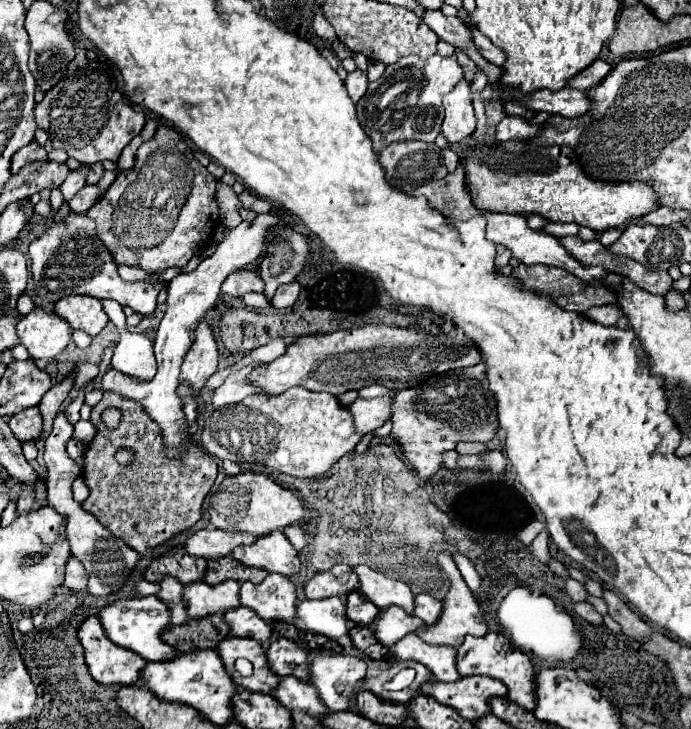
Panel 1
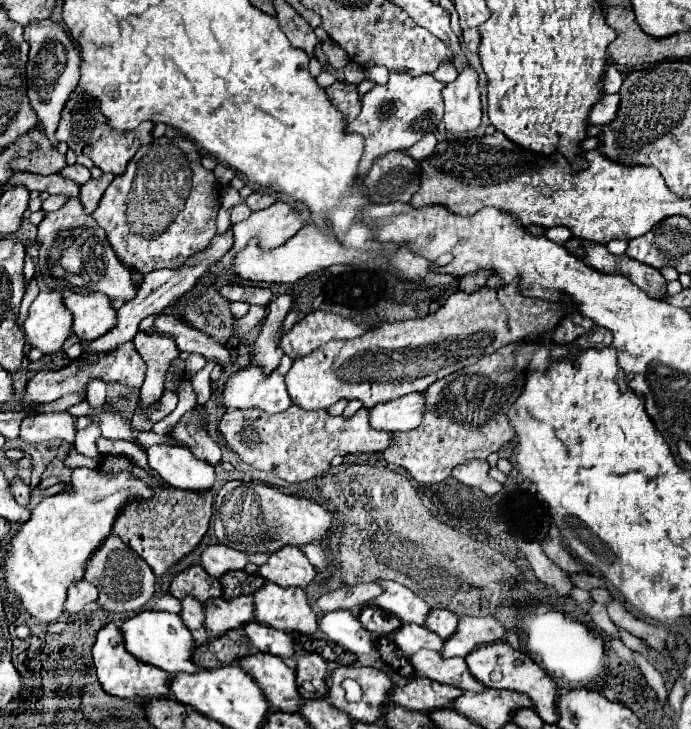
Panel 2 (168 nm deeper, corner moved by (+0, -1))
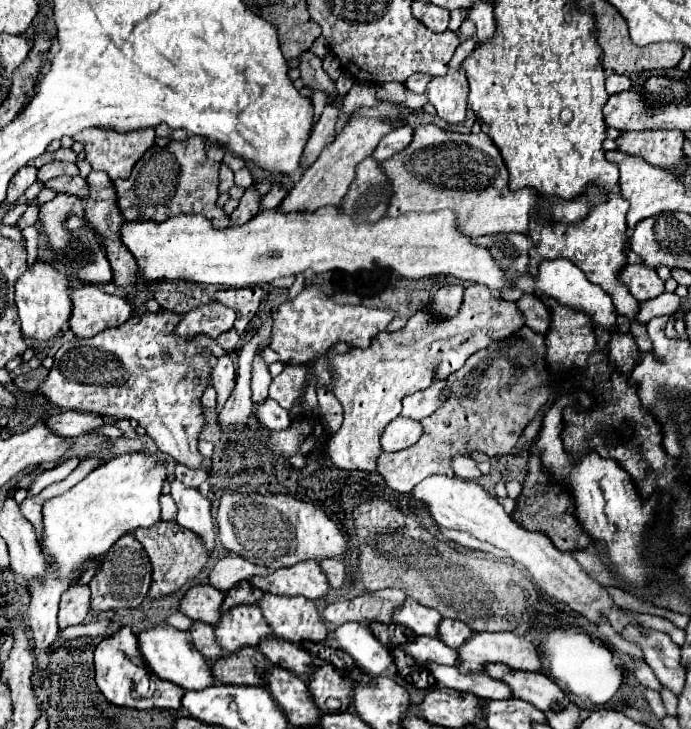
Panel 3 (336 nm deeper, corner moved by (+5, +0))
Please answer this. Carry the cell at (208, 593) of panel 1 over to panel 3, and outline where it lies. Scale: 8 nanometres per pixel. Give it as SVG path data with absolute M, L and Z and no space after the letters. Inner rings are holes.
M237 605L225 611L215 625L217 643L227 651L237 651L239 647L257 647L265 637L271 637L271 629L261 615L261 609L253 605Z

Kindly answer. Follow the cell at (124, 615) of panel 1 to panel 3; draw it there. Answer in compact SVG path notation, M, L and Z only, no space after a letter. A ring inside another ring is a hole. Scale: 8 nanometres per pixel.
M155 625L147 631L137 633L137 643L143 661L159 679L167 679L175 685L181 685L183 689L203 689L215 683L211 669L207 667L207 659L193 649L189 631L179 631L169 625Z

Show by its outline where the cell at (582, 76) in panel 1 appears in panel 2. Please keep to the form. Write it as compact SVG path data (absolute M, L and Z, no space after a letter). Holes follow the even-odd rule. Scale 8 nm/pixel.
M606 66L606 74L604 74L604 80L602 80L602 86L606 92L618 92L620 86L622 86L622 74L618 72L616 66Z

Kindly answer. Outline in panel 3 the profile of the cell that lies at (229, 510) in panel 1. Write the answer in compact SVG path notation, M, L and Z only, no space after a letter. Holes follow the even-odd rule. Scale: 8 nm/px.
M225 491L217 509L217 537L225 549L269 569L291 567L303 559L341 557L345 539L337 525L313 503L291 495L261 495L253 491Z

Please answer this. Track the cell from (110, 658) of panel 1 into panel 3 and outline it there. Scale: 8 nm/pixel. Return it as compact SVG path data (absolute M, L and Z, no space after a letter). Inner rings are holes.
M119 627L113 635L103 637L103 641L95 649L95 681L99 685L99 691L105 695L105 699L113 705L133 707L133 709L179 709L183 687L157 679L147 671L147 665L143 659L139 659L139 649L135 647L135 633L129 627ZM151 683L155 689L151 689Z

